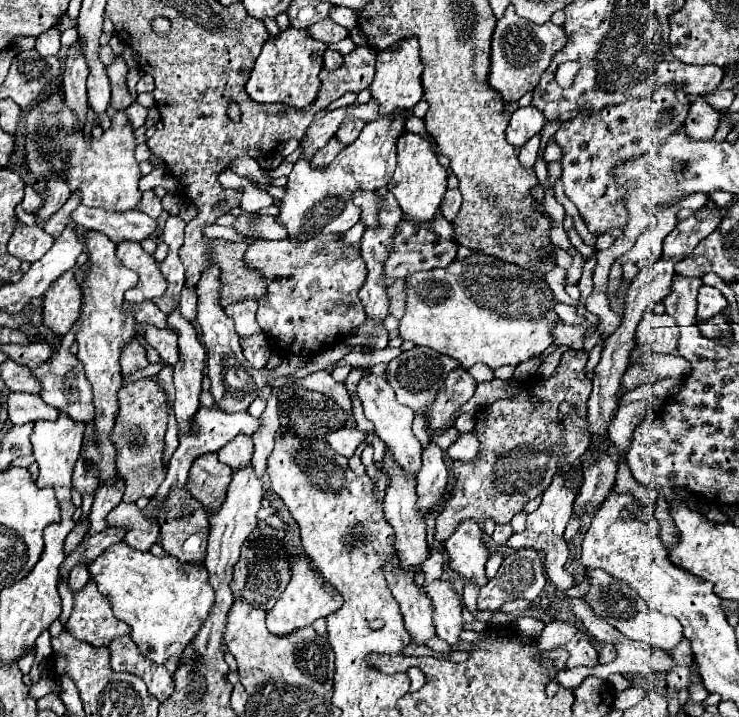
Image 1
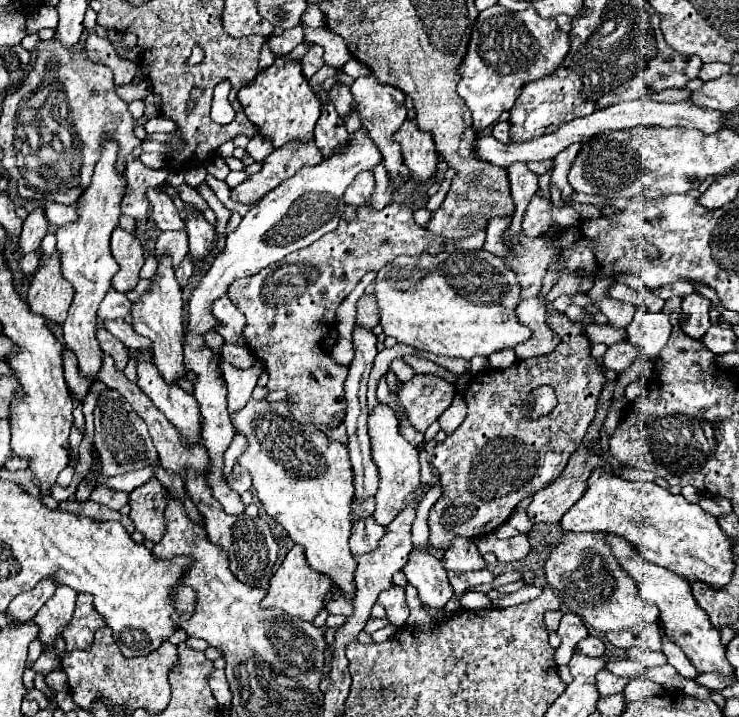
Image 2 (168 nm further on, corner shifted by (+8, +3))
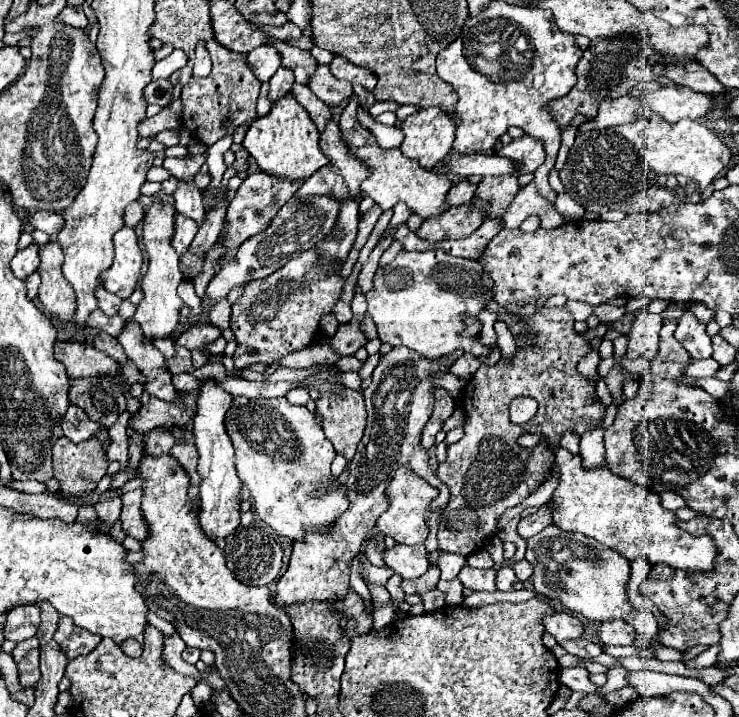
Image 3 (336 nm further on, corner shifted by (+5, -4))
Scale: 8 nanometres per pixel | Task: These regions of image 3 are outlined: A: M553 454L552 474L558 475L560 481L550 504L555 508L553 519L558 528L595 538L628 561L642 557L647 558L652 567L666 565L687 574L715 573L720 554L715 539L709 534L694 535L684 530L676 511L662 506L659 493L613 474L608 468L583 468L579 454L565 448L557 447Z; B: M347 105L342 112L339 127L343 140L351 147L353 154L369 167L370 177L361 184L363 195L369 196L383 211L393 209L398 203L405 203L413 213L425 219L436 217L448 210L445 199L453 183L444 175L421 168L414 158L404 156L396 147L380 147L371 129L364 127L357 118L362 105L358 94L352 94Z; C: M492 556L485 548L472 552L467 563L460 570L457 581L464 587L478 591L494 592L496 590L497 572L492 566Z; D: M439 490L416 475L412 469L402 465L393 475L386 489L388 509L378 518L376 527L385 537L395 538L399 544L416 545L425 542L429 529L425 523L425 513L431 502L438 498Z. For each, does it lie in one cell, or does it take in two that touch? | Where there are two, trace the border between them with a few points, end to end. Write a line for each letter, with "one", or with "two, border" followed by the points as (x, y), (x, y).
A: one
B: one
C: two, border (467, 562), (471, 567), (492, 568)
D: one

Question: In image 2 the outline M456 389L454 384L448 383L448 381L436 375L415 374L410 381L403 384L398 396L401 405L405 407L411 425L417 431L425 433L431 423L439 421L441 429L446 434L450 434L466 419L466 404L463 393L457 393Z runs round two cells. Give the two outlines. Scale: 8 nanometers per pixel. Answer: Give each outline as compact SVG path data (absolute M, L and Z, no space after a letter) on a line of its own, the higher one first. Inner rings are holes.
M415 374L403 384L398 396L411 425L417 431L425 433L429 425L438 421L443 411L451 406L457 394L456 389L454 384L436 375Z
M457 393L451 406L439 416L439 424L446 434L453 433L466 419L466 404L463 393Z

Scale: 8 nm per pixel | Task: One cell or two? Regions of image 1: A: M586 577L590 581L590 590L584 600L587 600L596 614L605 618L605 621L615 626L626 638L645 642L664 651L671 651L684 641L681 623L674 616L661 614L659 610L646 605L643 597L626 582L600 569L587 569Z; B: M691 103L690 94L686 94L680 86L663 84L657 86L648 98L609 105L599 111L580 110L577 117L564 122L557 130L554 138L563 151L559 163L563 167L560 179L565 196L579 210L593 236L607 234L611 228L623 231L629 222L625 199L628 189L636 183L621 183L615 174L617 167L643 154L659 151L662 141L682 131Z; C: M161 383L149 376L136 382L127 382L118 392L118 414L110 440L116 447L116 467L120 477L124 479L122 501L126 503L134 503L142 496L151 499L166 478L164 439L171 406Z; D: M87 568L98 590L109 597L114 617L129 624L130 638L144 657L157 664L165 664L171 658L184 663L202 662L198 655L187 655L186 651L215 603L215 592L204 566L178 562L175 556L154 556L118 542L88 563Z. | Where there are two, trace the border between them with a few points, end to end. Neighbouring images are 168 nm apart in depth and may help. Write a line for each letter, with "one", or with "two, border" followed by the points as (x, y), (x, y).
A: one
B: one
C: one
D: one

